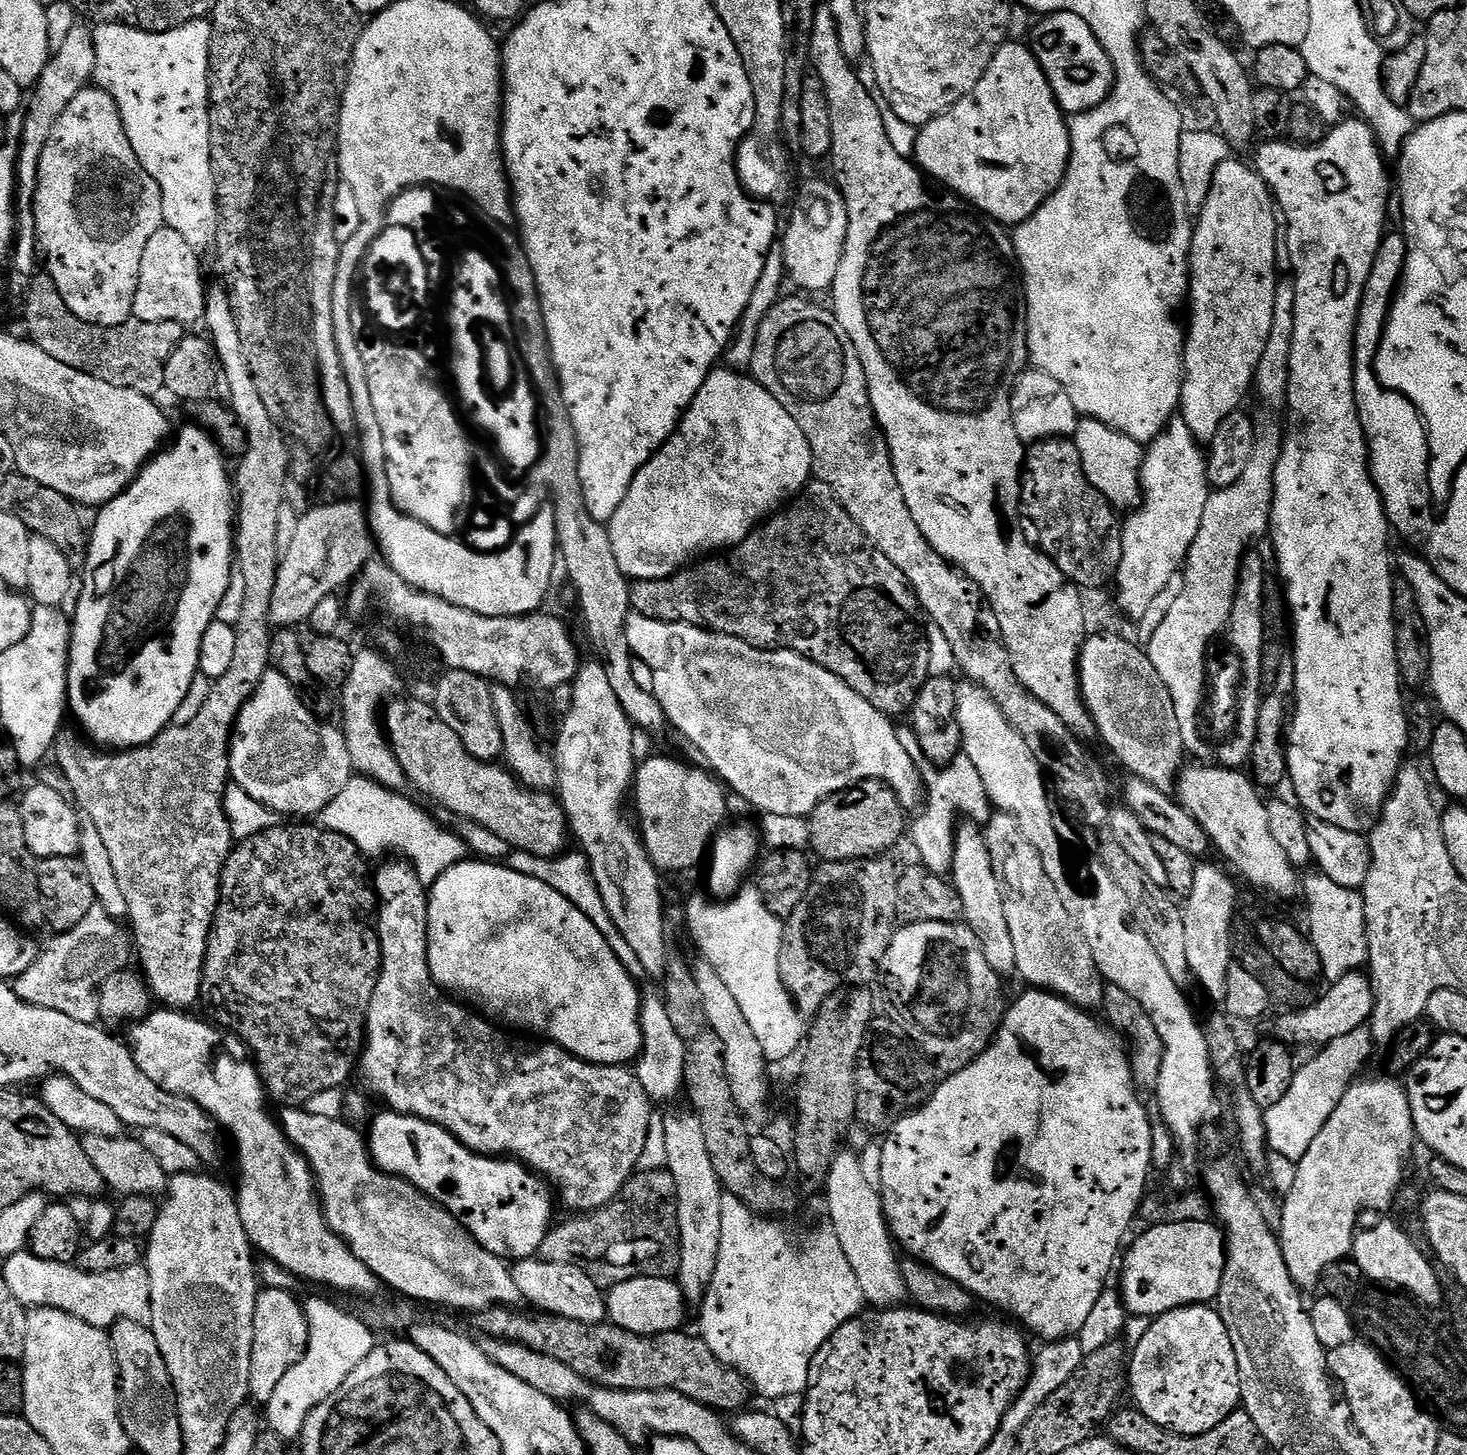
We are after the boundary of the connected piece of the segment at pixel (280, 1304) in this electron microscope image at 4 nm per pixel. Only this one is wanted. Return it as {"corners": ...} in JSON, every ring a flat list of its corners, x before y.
{"corners":[[261,1287,254,1306,254,1350,250,1358,250,1392,253,1401,267,1402,278,1382,308,1351,308,1316,304,1304,286,1290]]}

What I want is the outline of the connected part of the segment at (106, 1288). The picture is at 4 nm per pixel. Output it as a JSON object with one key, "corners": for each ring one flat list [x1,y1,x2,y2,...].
{"corners":[[25,1250,14,1254,9,1260,3,1261,2,1274,13,1294,25,1306,62,1310,74,1318,82,1318,82,1322,90,1322,90,1326,98,1326,105,1330,112,1329,119,1320,129,1320,147,1325,151,1325,152,1322,150,1274,143,1263,132,1264,129,1268,120,1268,116,1272,84,1272,75,1263,50,1262]]}

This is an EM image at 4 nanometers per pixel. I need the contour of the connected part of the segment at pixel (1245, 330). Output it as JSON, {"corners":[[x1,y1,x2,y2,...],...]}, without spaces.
{"corners":[[1229,158,1218,166,1214,172,1214,182,1210,186,1210,198,1206,198,1206,206,1198,214,1198,219,1194,224,1192,234,1192,255,1188,257,1188,267,1190,269,1190,308,1192,304,1192,321,1186,324,1186,339,1184,342,1184,389,1180,395,1179,411,1182,419,1188,423,1196,439,1201,442,1211,442,1218,434,1222,422,1230,414,1241,411,1244,399,1248,392,1253,391,1256,382,1256,371,1262,362,1262,354,1266,354,1266,344,1270,342,1270,332,1274,322,1278,319,1276,312,1276,239,1281,239,1282,228,1276,225,1278,220,1278,208,1274,203,1272,191,1268,189,1268,183,1262,179,1260,173,1256,171,1251,163,1243,164,1236,158]]}

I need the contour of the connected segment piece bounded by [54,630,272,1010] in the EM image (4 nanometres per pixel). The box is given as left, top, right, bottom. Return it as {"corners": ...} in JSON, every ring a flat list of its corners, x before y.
{"corners":[[246,630,239,633,236,637,235,664,230,668,230,674,215,681,214,687,209,691,208,700,202,706,198,718,194,718,188,724,169,727,161,733,157,740,151,744,144,744,141,748,135,750,101,750,91,743,84,744,83,735,75,736,68,730,61,731,59,739,54,747,54,759,60,763,59,771,62,773,66,788,74,797,75,803,79,809,88,814,91,827,98,830,102,842,106,842,106,850,110,850,110,858,117,876,120,877,126,902,128,903,128,916,130,921,136,926,136,932,144,941,138,944,138,948,144,951,144,969,143,975,148,981,148,987,152,989,153,997,160,1000,161,1005,167,1006,172,1010,188,1010,191,1004,205,991,204,986,204,963,208,960,208,945,212,938,212,930,216,922,216,911,220,909,220,889,224,878,224,867,227,866,228,860,232,857,234,847,234,837,232,827,228,821,228,815,224,809,224,796,228,792,230,783,230,752,232,750,232,737,236,726,236,720,240,716,244,704,251,699,253,692,260,684,260,680,265,676,266,671,271,667,271,635,252,634]]}

